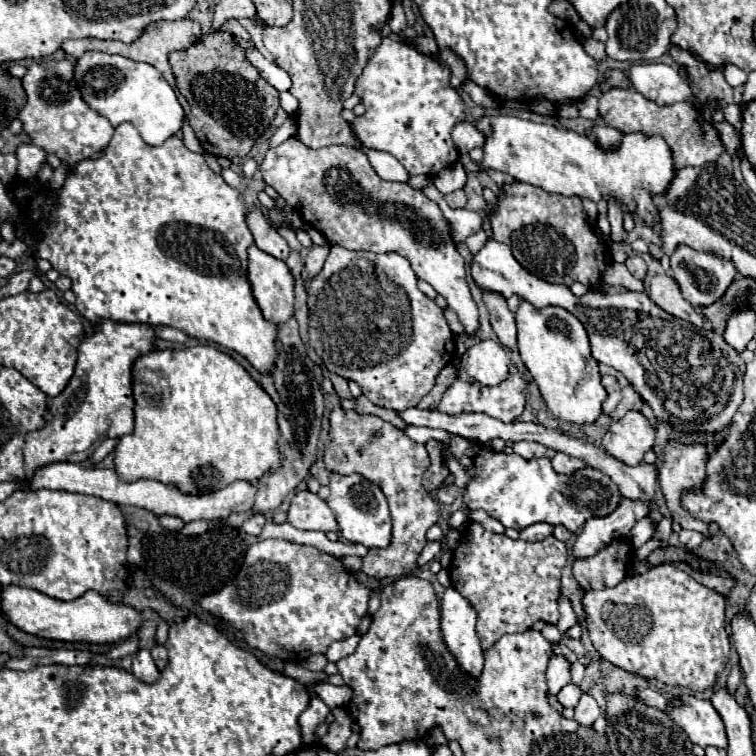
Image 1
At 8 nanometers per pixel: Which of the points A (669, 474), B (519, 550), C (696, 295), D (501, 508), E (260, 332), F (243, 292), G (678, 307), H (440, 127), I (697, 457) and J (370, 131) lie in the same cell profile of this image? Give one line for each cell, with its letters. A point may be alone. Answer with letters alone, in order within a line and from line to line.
A I
B
C
D
E F
G
H J

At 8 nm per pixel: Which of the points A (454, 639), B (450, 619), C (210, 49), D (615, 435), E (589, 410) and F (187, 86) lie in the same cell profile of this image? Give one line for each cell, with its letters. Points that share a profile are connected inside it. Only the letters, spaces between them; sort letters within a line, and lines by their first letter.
A B
C F
D
E

